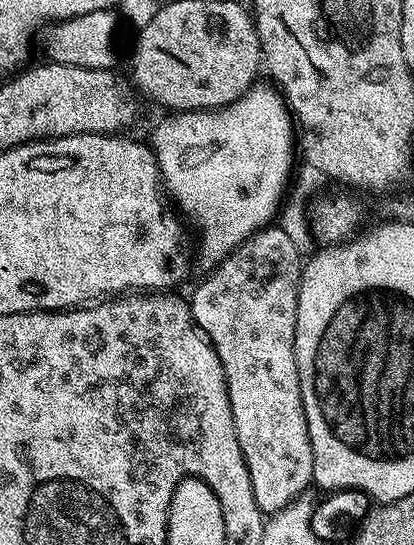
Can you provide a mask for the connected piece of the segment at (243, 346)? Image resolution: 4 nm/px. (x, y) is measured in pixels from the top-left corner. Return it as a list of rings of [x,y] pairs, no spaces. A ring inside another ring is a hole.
[[[268,226],[260,230],[260,232],[254,232],[245,242],[241,242],[232,250],[232,252],[226,256],[223,261],[218,264],[216,268],[210,269],[206,273],[207,277],[200,282],[195,288],[195,293],[189,296],[189,303],[191,305],[191,312],[197,312],[203,320],[203,324],[207,326],[213,326],[211,324],[211,318],[221,318],[221,322],[229,322],[229,328],[231,328],[231,336],[235,334],[235,350],[231,346],[231,350],[223,352],[221,360],[225,360],[225,374],[229,374],[231,380],[227,386],[233,386],[233,398],[229,398],[229,406],[233,410],[233,430],[237,434],[237,442],[241,446],[243,451],[243,457],[245,458],[245,466],[249,470],[249,482],[253,482],[253,498],[257,498],[257,506],[265,514],[272,514],[280,512],[285,506],[289,506],[293,501],[299,499],[308,491],[307,487],[312,487],[313,481],[311,475],[313,474],[313,446],[309,442],[309,430],[307,429],[307,423],[305,422],[305,410],[303,409],[303,403],[301,402],[301,382],[299,381],[299,371],[297,370],[297,358],[295,357],[295,327],[297,326],[297,298],[299,297],[299,279],[303,276],[304,261],[299,256],[296,247],[292,245],[292,240],[285,234],[284,230],[280,226]],[[207,304],[217,304],[217,308],[221,312],[215,312],[215,306],[213,306],[213,312],[207,312],[205,308]],[[249,316],[255,316],[259,318],[261,322],[261,334],[259,336],[249,336],[251,328],[249,328]]]

